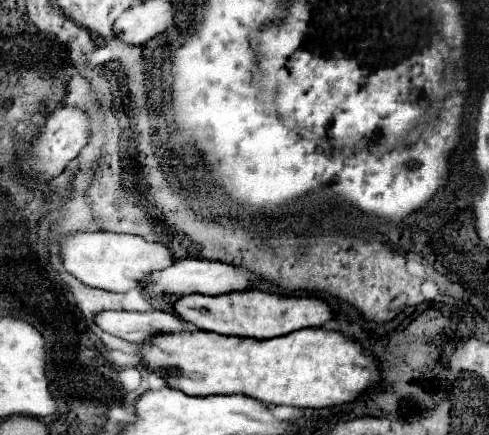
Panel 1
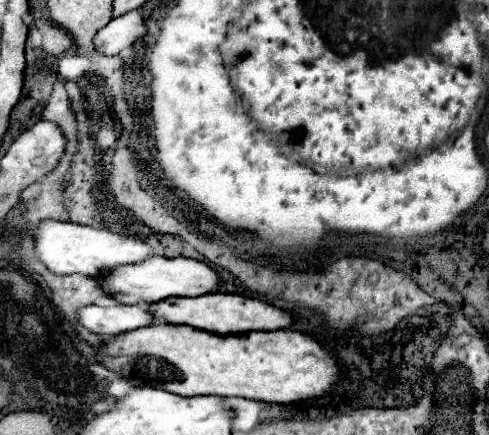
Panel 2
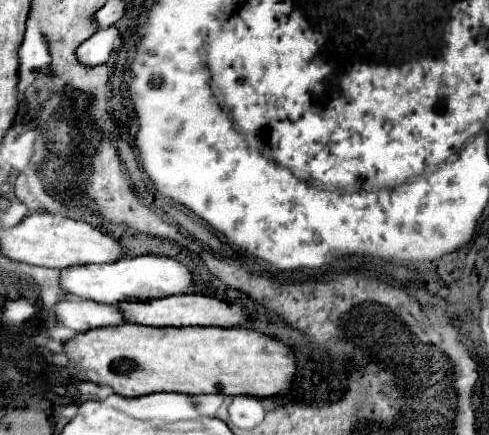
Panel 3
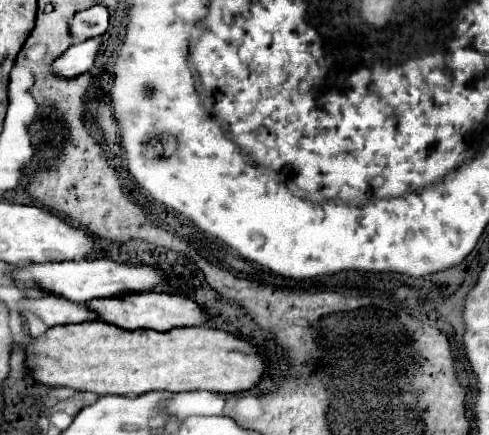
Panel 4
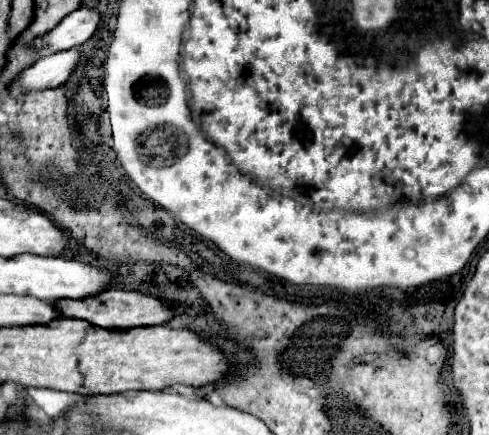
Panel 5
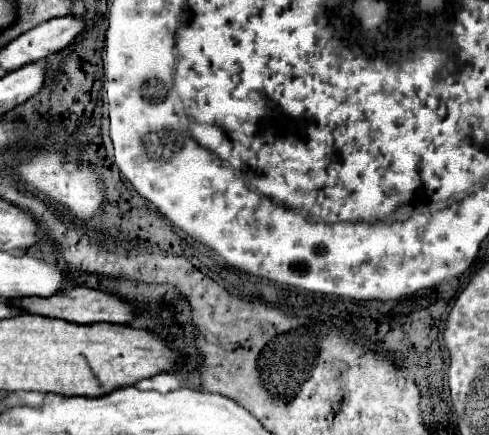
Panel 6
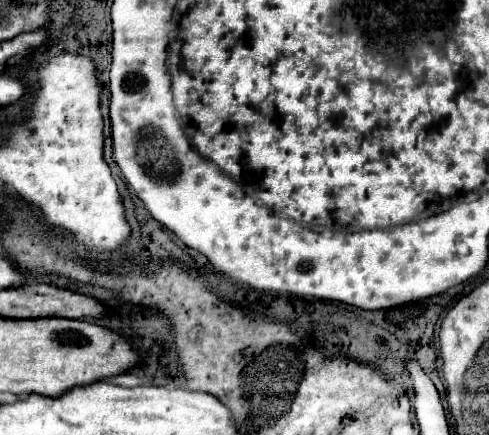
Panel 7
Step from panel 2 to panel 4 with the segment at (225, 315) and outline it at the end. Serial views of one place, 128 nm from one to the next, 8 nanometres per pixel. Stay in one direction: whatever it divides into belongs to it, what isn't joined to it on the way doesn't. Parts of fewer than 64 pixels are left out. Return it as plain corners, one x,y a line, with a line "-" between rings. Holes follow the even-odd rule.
152,290
150,292
132,292
132,294
124,294
124,296
116,296
116,298
96,298
96,300
90,300
86,306
92,308
92,312
96,312
98,320
124,328
124,330
152,328
158,332
166,332
166,330
180,328
180,326
196,326
206,320
202,308
196,302
192,302
190,298
176,296
176,294
164,294
164,292
152,292

